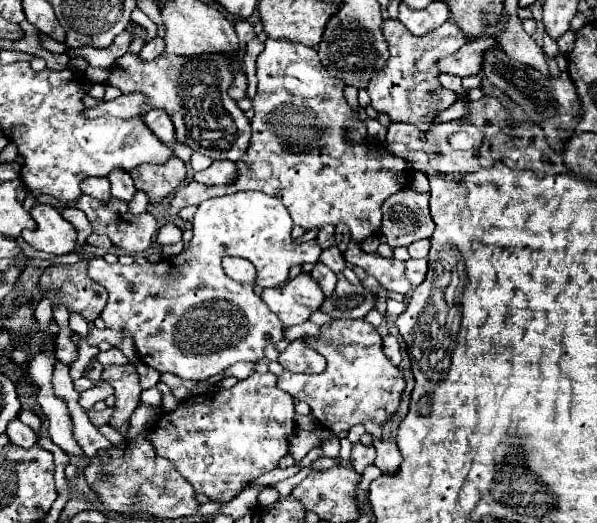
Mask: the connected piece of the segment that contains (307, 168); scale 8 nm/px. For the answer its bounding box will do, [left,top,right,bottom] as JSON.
[170,39,410,293]

